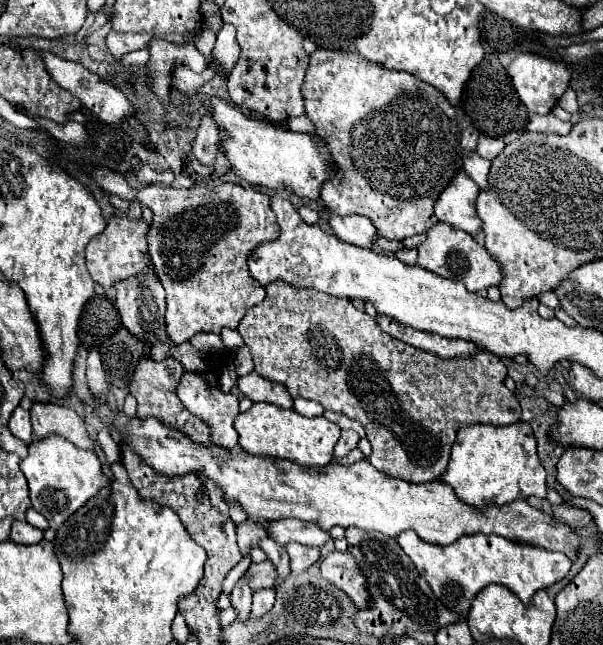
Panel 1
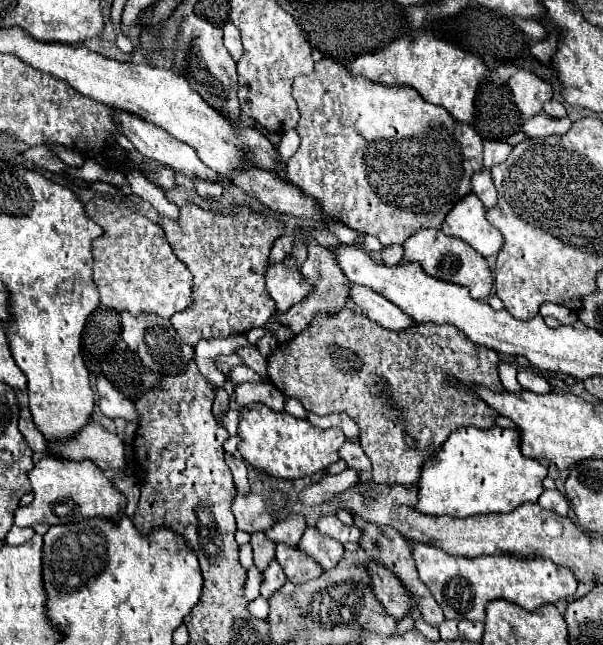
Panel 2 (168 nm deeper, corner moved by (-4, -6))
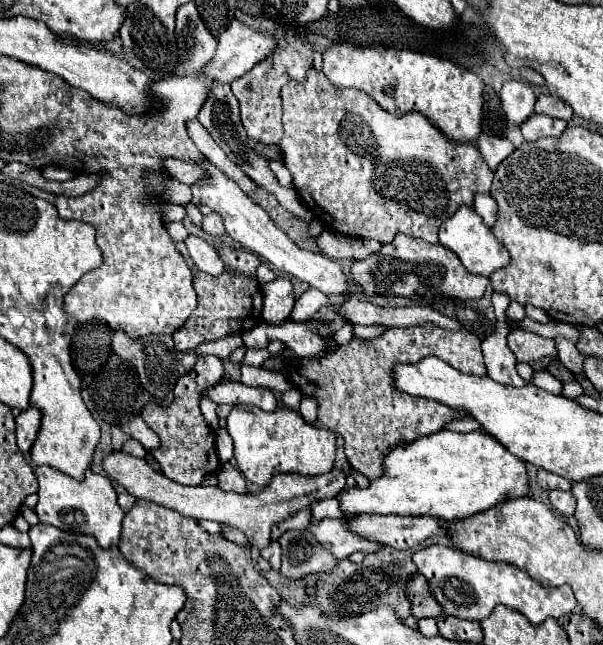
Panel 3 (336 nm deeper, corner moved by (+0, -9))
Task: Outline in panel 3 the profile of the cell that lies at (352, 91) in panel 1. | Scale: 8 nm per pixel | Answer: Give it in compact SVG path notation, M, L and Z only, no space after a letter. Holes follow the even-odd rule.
M310 69L306 83L288 83L282 89L282 107L284 137L280 147L284 163L292 173L292 183L314 215L330 213L332 217L342 217L340 223L326 223L342 235L390 243L398 233L404 233L438 243L438 227L460 205L472 207L476 193L490 193L494 173L474 143L454 145L424 115L390 115L364 91L334 87L324 73Z

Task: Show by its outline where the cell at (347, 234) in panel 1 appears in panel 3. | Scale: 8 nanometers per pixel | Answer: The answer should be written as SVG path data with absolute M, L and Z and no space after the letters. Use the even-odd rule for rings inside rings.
M188 119L188 121L186 121L186 131L188 131L190 139L194 141L194 145L196 145L226 177L230 177L244 193L256 189L256 183L254 183L252 179L248 179L248 175L246 175L236 163L232 163L232 161L228 159L228 155L216 145L216 141L210 137L208 129L204 129L198 119Z

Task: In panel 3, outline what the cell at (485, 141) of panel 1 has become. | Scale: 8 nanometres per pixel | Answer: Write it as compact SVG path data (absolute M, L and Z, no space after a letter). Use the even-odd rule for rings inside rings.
M480 135L478 147L492 171L514 151L514 145L506 137L494 137L494 135Z

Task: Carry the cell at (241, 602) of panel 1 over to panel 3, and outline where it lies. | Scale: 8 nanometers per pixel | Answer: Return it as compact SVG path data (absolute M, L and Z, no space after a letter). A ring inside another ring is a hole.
M112 451L104 459L102 465L104 465L108 477L118 481L120 485L124 485L128 489L128 493L132 493L134 497L154 501L158 505L164 505L168 509L182 513L184 517L210 519L210 521L234 525L258 549L262 549L270 543L270 527L276 521L288 519L288 515L294 515L296 511L306 509L314 501L336 497L346 487L346 473L338 471L338 469L332 469L330 473L314 475L314 477L298 475L298 473L282 473L282 475L276 475L272 479L272 483L268 487L264 487L260 493L228 493L228 491L220 491L218 487L204 487L204 485L186 487L186 485L174 483L168 477L164 477L162 473L156 473L144 459L136 459L132 455L120 453L120 451Z

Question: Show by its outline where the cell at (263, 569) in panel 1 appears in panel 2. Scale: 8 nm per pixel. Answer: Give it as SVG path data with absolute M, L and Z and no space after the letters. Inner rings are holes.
M276 546L276 560L280 562L288 580L296 584L304 584L322 574L322 568L314 560L306 558L298 548Z

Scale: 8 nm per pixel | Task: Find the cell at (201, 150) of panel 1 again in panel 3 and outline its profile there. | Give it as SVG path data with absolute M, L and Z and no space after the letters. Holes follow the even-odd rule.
M212 213L212 215L206 215L204 221L202 221L202 229L206 233L210 233L212 237L224 237L226 231L224 231L224 225L222 225L222 217L218 213Z

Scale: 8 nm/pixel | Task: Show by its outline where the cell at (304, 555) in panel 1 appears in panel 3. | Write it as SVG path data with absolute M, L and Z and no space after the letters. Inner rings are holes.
M322 519L320 523L314 523L308 527L316 541L322 543L326 549L330 549L338 559L346 559L354 551L362 553L376 553L378 549L384 547L384 543L372 541L368 537L360 537L358 533L352 533L348 529L348 519Z

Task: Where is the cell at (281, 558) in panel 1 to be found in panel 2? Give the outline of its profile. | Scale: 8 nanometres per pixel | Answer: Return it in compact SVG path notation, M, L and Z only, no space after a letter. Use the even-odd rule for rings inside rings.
M290 514L286 520L280 520L276 522L268 532L266 532L266 538L272 540L274 544L286 544L286 546L298 546L302 534L304 534L304 528L306 528L306 522L304 518L298 514Z

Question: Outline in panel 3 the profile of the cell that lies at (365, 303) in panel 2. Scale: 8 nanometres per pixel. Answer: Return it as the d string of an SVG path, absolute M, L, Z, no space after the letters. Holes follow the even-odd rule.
M198 163L200 167L204 167L210 177L206 181L200 181L196 185L192 185L192 205L200 207L200 205L208 205L210 209L214 209L222 219L224 219L224 227L226 233L238 241L246 251L252 251L256 255L260 255L262 259L266 259L274 269L288 273L292 277L298 277L300 281L308 283L310 287L320 289L324 295L334 295L334 297L342 297L348 291L348 281L346 275L342 273L338 261L324 257L322 253L310 253L306 249L300 249L294 241L290 241L290 237L280 231L274 221L270 219L270 215L256 205L234 181L230 181L228 177L224 177L224 173L220 173L214 165L210 163Z

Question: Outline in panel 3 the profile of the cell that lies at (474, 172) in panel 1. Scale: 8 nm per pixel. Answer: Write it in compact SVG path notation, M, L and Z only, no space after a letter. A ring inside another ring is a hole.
M476 195L474 199L474 211L484 219L484 223L488 227L492 227L496 223L496 213L498 213L498 205L490 195Z

